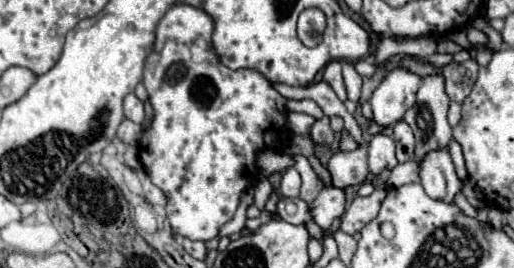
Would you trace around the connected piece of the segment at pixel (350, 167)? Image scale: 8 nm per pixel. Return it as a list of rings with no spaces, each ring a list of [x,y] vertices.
[[[353,123],[347,129],[353,135],[353,139],[359,143],[359,149],[335,153],[327,165],[331,171],[331,177],[333,177],[333,185],[339,189],[363,183],[369,173],[369,169],[367,169],[367,141],[365,141],[357,123]]]

